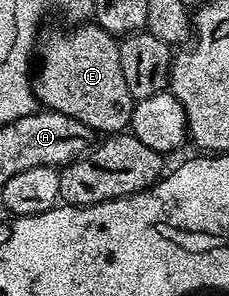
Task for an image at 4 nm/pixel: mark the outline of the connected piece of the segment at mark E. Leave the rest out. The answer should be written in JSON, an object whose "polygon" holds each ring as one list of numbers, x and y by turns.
{"polygon":[[83,22,72,28,75,28,72,32,59,32,51,37,43,48,43,69,39,72,39,84,47,99,46,107,52,112,77,118,77,122,89,126,96,133,122,133,131,123,133,99,125,84,125,77,121,74,119,40,95,22]]}

